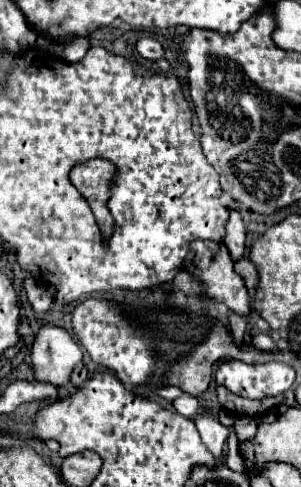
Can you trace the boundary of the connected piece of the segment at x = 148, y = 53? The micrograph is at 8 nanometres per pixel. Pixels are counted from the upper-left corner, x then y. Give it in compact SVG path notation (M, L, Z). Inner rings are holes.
M140 39L138 43L136 43L136 51L144 57L144 59L150 59L150 61L156 61L156 59L160 59L162 55L164 55L164 51L162 51L162 45L156 41L156 39Z

